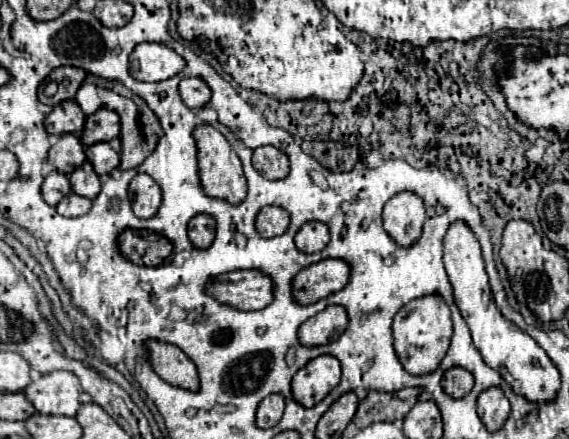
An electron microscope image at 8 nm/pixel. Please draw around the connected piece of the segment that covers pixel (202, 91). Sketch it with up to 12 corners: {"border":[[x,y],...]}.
{"border":[[200,78],[178,84],[188,108],[202,108],[210,100],[210,88]]}

